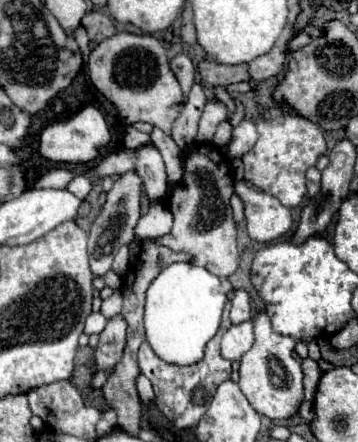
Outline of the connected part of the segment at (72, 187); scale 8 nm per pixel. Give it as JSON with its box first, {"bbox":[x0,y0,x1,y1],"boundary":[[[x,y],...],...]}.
{"bbox":[66,176,100,198],"boundary":[[[76,176],[76,178],[66,186],[66,190],[72,192],[72,194],[76,194],[78,198],[86,198],[88,192],[92,190],[92,184],[94,184],[96,180],[100,180],[100,176]]]}

